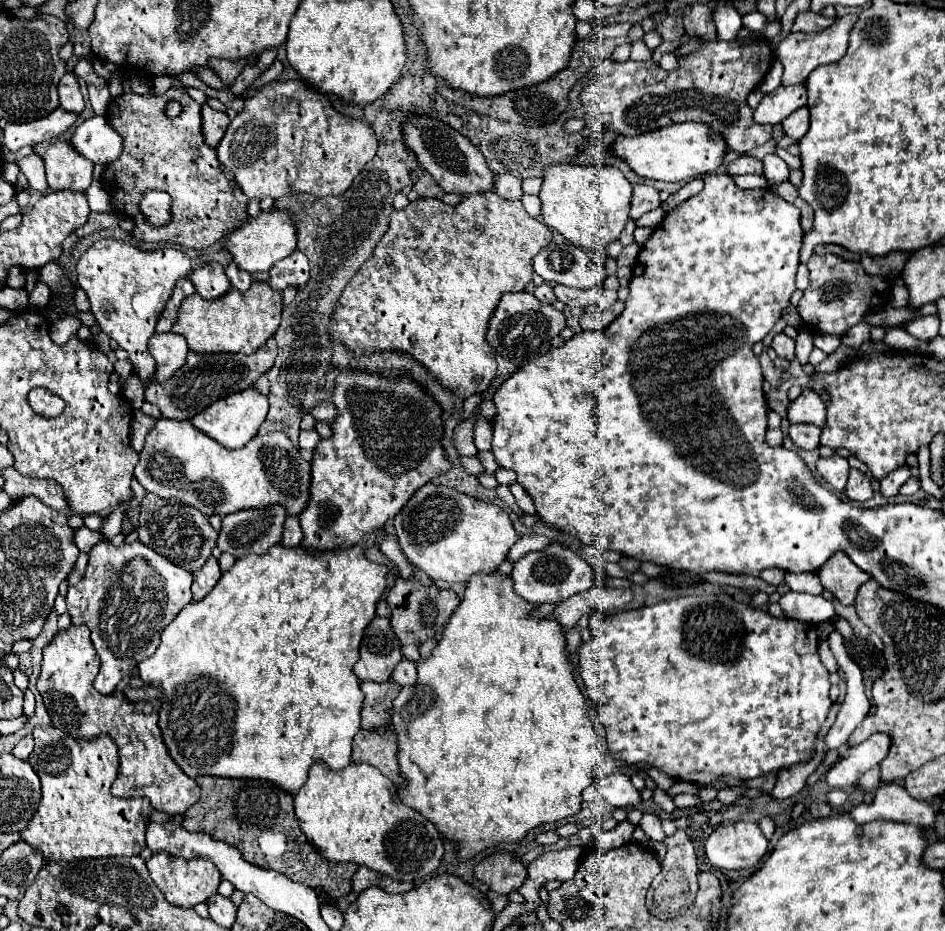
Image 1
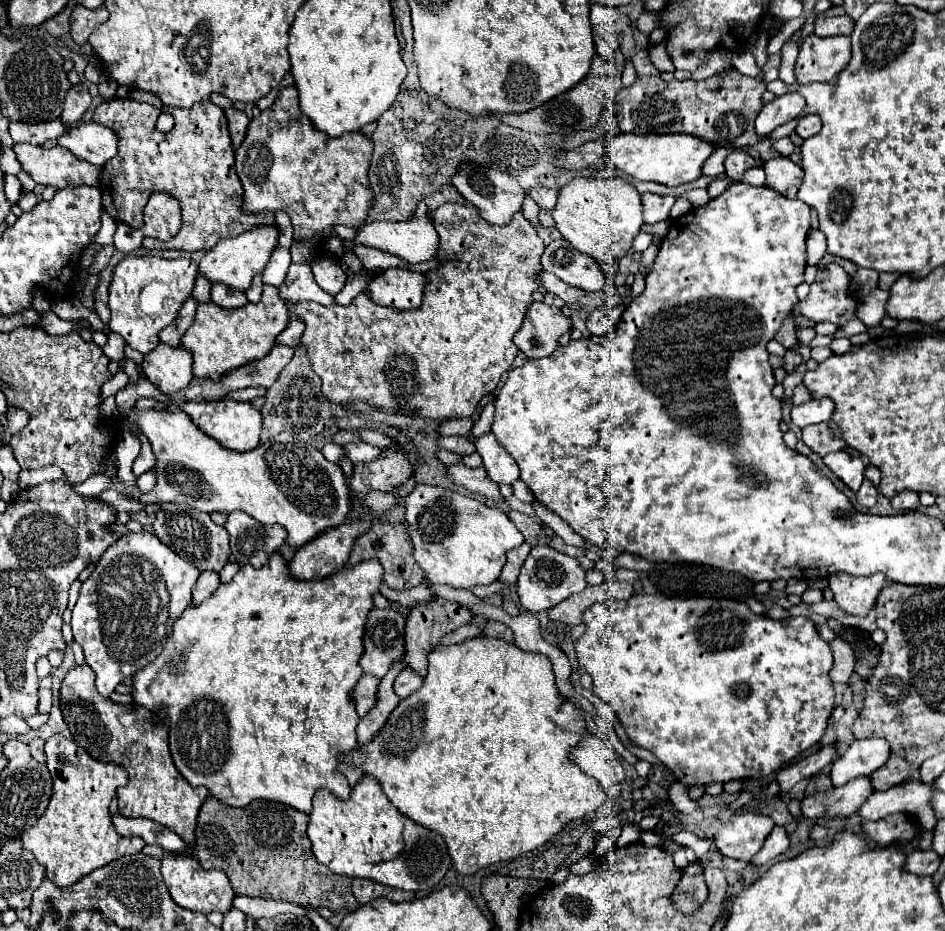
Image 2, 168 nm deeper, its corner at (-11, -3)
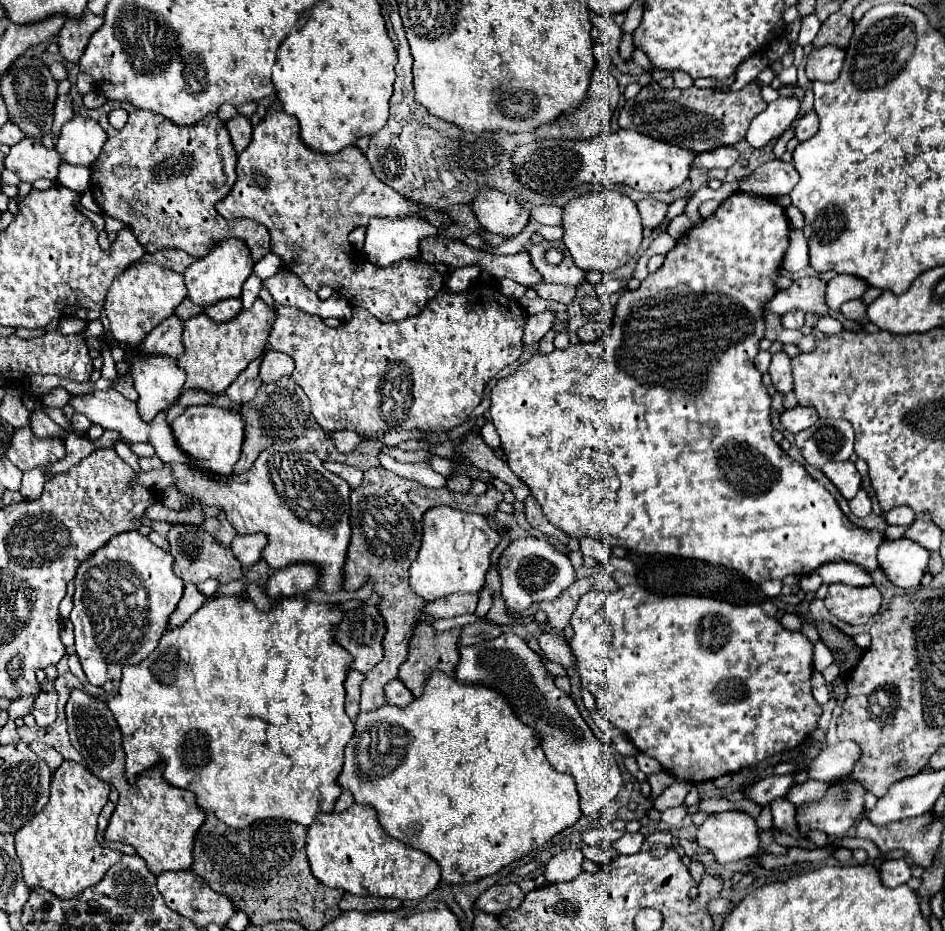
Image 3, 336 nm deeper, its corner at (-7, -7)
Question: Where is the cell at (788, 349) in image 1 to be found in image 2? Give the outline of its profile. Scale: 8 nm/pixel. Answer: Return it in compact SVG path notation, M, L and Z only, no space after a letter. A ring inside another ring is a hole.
M788 349L786 355L784 355L784 369L794 371L800 365L802 365L802 355L798 351L794 351L794 349Z

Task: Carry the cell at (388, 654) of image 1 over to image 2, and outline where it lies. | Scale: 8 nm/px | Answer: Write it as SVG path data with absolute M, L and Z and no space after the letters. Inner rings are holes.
M372 609L368 615L368 625L364 633L364 655L360 667L382 679L390 667L402 661L404 647L404 615L392 609Z

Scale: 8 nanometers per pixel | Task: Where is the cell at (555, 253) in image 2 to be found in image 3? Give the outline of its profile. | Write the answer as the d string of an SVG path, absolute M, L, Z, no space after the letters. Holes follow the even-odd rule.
M542 241L538 245L530 245L528 253L544 283L582 285L586 281L586 273L574 265L562 241Z

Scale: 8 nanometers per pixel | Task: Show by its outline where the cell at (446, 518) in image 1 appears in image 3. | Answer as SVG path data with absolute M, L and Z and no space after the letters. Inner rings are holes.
M434 507L424 515L424 537L416 561L410 565L410 589L426 603L452 593L478 593L490 567L490 551L498 545L498 531L490 529L486 517L452 507Z

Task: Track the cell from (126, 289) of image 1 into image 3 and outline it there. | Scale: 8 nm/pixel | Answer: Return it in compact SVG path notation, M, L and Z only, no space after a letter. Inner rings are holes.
M136 263L128 267L112 281L104 303L112 337L120 345L138 347L156 325L160 325L174 313L174 309L182 303L184 297L186 297L186 287L184 287L184 277L180 273L164 269L156 263Z

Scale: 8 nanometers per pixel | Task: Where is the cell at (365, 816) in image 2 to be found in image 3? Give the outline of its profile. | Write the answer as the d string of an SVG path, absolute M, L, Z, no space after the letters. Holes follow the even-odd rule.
M352 805L342 813L324 813L308 827L306 853L312 875L330 889L344 889L352 895L394 897L400 901L418 901L440 883L440 867L422 851L388 837L380 827L376 813L368 805Z

